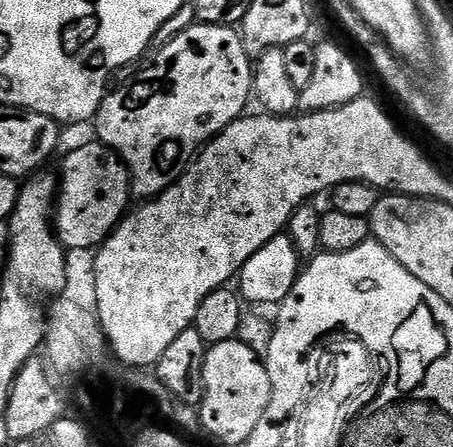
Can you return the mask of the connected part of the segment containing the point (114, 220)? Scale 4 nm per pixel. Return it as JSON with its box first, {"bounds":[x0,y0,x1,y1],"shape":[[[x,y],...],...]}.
{"bounds":[54,141,130,250],"shape":[[[99,141],[76,147],[64,159],[64,168],[58,171],[58,202],[54,208],[54,230],[67,250],[96,249],[125,218],[130,200],[130,176],[120,156]]]}

